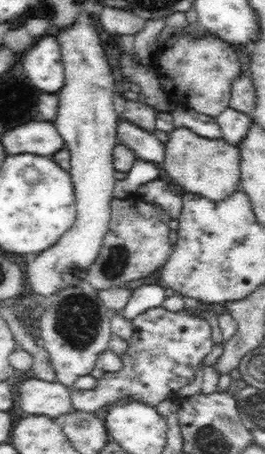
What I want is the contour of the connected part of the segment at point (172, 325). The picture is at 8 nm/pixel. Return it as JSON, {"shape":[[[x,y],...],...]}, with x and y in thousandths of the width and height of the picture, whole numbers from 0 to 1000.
{"shape":[[[585,676],[517,694],[491,711],[498,742],[483,749],[479,775],[457,784],[457,813],[396,819],[351,857],[268,855],[275,905],[404,903],[411,892],[434,892],[457,879],[506,879],[506,885],[589,899],[611,883],[653,879],[672,857],[728,839],[751,800],[811,762],[800,718],[721,681],[653,689]]]}

